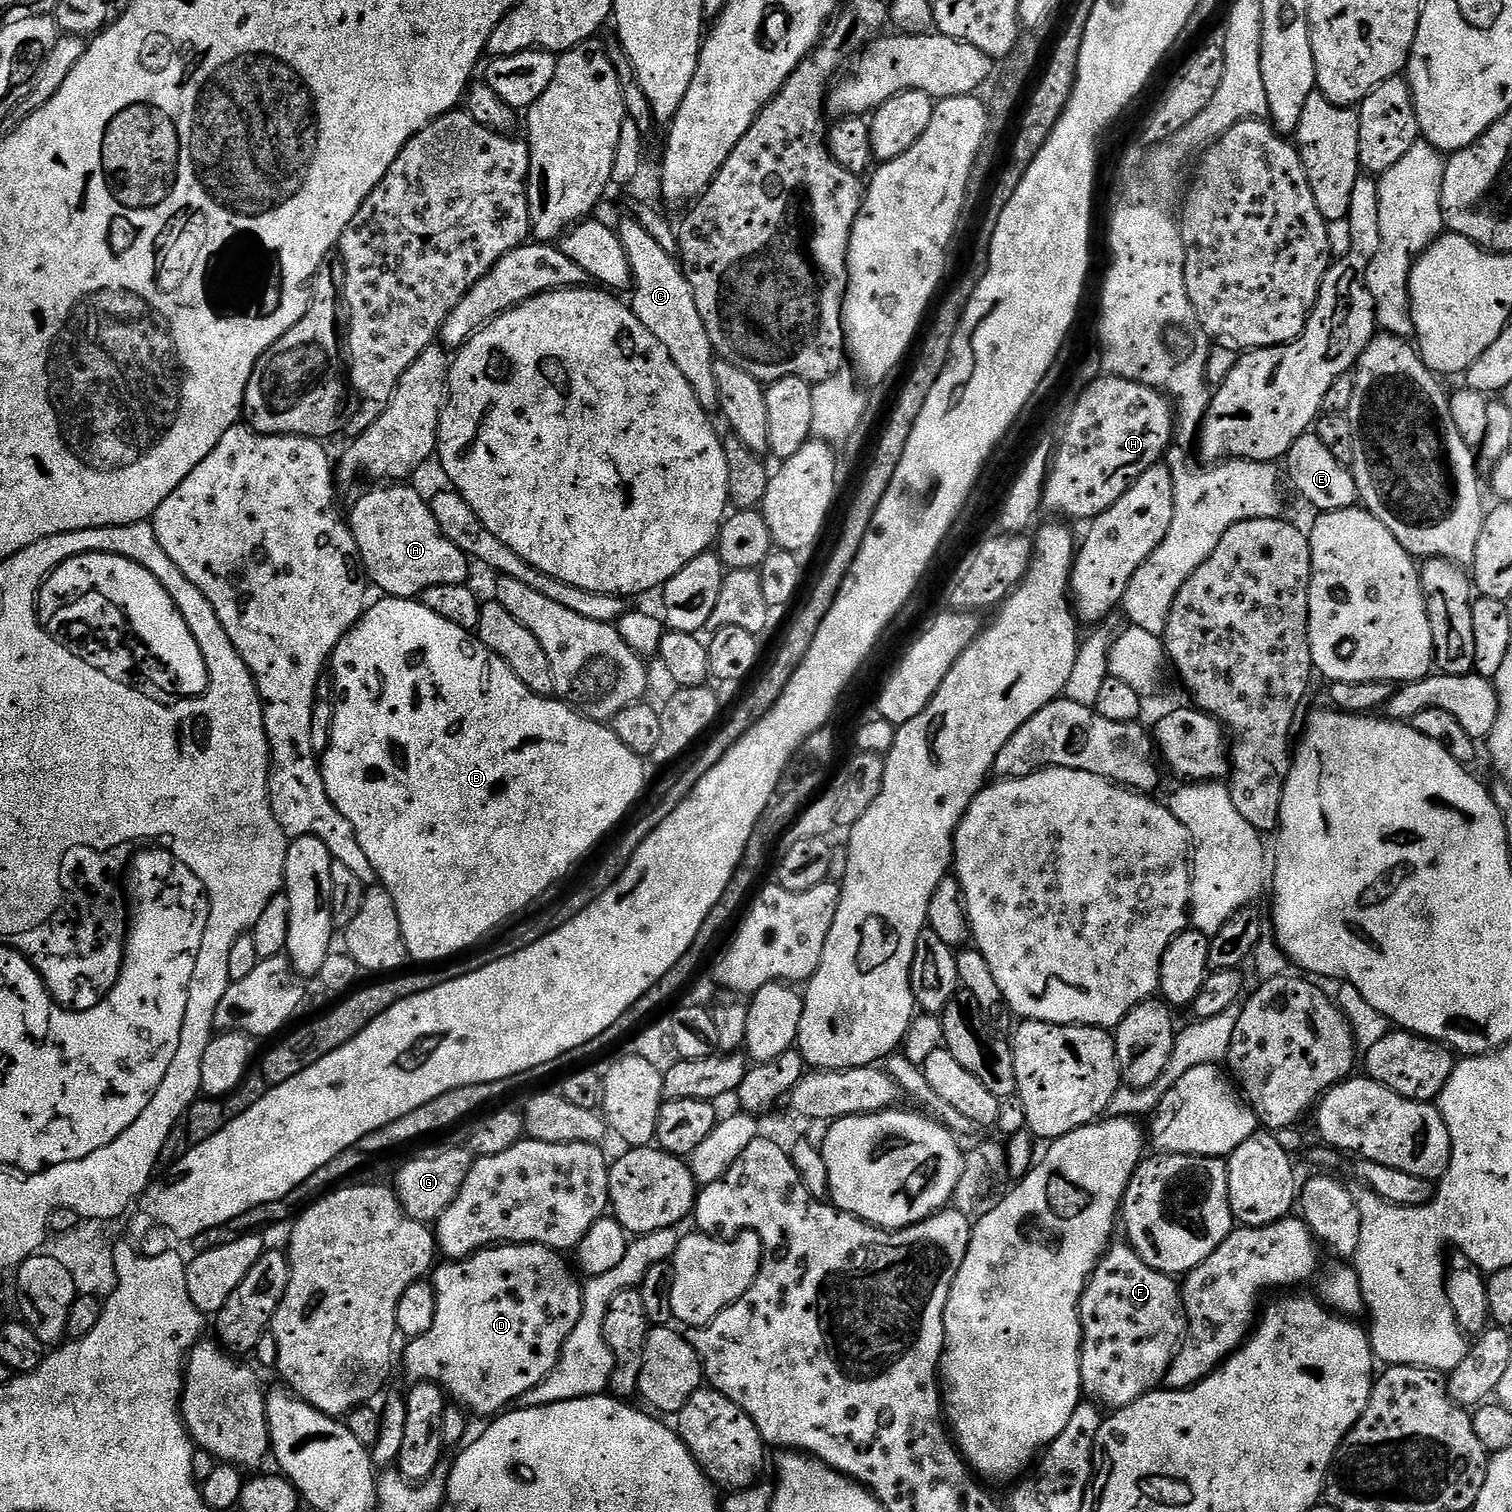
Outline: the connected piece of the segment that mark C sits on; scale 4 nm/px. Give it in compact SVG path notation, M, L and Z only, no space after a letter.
M626 218L618 224L618 231L626 258L630 258L630 307L633 314L646 330L650 330L650 334L654 334L654 338L658 338L658 342L662 342L662 346L666 346L666 354L674 358L674 366L682 370L682 378L690 382L701 406L709 414L715 413L720 406L718 382L714 378L717 357L712 351L710 334L706 334L702 314L698 314L698 302L694 302L694 290L690 290L683 267L675 255L666 253L633 218Z

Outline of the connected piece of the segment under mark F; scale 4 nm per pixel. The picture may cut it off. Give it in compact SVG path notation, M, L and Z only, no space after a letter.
M1127 1242L1113 1243L1100 1257L1080 1299L1080 1387L1089 1401L1108 1410L1125 1408L1147 1392L1157 1391L1167 1381L1172 1360L1186 1335L1180 1289L1173 1277L1146 1266Z

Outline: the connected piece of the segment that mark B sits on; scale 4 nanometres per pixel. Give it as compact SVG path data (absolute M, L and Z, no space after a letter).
M390 596L380 598L380 601L373 608L371 605L364 615L360 617L359 622L341 638L338 646L332 651L330 676L331 672L332 680L336 683L334 692L338 699L335 701L332 713L332 737L328 743L328 749L325 750L320 760L320 773L324 779L326 794L330 798L330 802L334 802L334 806L342 814L342 818L346 818L346 822L350 822L350 826L354 826L354 834L358 838L358 846L362 846L362 851L366 853L366 858L370 858L370 866L374 866L377 881L394 898L394 906L398 906L398 922L402 922L402 938L406 942L408 955L413 961L444 960L447 956L454 955L455 952L464 952L471 944L478 943L487 932L494 931L507 916L516 916L523 908L530 907L551 884L558 883L631 810L632 803L639 798L640 791L644 788L645 761L641 757L636 756L634 750L626 750L626 746L622 746L622 742L618 742L618 734L614 734L611 726L582 715L571 704L566 704L559 698L539 696L537 692L531 692L516 677L514 670L510 670L510 666L506 666L506 662L502 662L502 658L498 658L498 654L494 654L489 650L473 633L462 630L462 626L454 626L454 622L446 622L446 618L434 614L434 610L426 610L426 606L420 603L419 599Z

